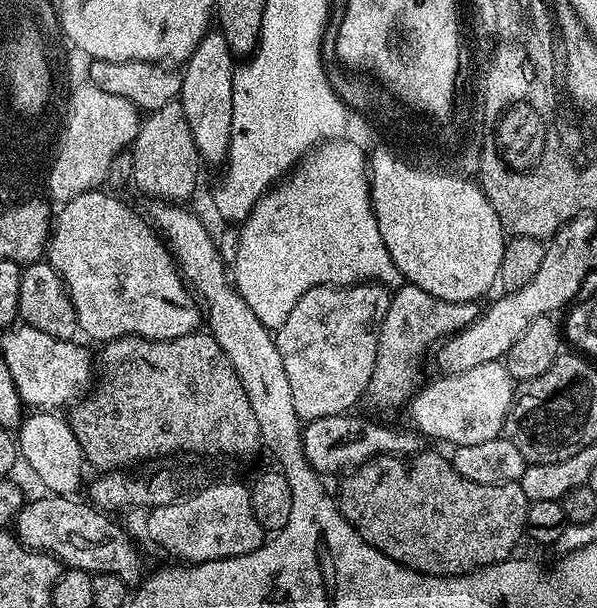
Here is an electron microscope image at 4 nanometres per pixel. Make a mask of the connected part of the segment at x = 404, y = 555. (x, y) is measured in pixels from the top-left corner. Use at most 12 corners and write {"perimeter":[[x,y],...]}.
{"perimeter":[[381,454],[337,505],[377,552],[454,576],[512,557],[518,482]]}

